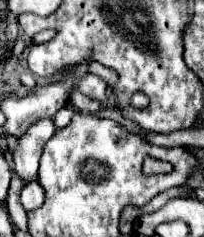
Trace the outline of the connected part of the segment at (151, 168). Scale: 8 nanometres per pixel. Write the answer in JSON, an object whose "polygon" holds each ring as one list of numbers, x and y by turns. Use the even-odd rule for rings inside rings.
{"polygon":[[146,157,146,162,143,162,143,173,146,175,169,172,172,172,172,164,168,164,168,162,154,162,152,157]]}

